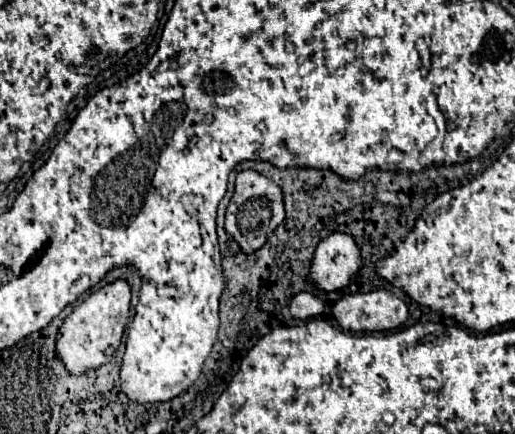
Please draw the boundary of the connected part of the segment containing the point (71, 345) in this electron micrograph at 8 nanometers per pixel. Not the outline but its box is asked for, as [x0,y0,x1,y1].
[56,281,130,375]

